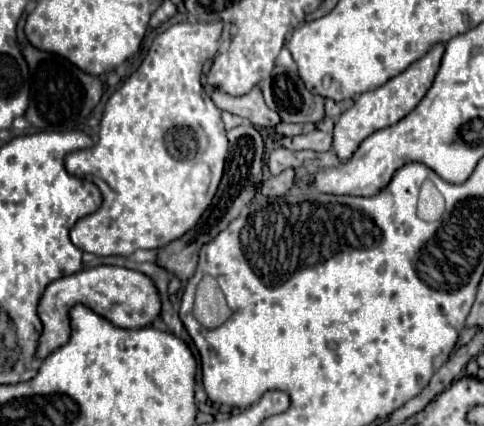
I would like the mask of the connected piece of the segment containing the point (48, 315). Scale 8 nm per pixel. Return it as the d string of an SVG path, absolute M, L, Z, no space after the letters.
M100 265L96 266L96 268L80 270L80 272L70 274L70 276L62 276L58 280L50 282L46 286L44 294L40 296L38 316L40 316L40 322L42 322L44 328L42 328L42 334L40 334L40 340L38 340L36 358L44 360L56 348L60 348L62 344L68 342L68 338L70 338L68 310L74 304L88 306L98 316L110 320L114 326L120 326L120 328L142 328L142 326L148 326L160 314L158 290L152 284L152 280L146 278L140 272L134 272L134 270L128 270L128 268L120 268L120 266Z

